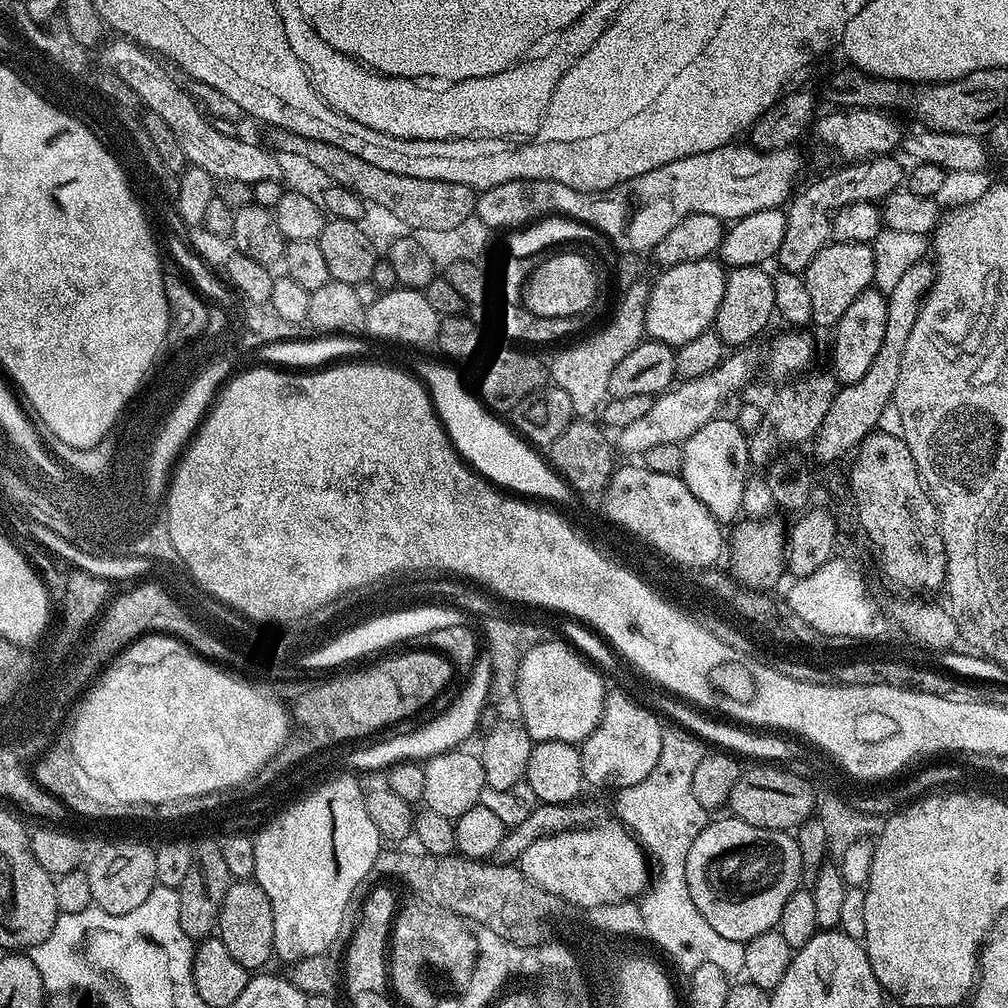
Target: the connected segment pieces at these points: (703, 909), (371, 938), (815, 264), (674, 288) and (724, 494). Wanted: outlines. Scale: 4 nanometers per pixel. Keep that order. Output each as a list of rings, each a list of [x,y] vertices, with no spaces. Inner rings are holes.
[[[713,819],[704,827],[702,834],[694,838],[690,854],[686,854],[686,886],[694,906],[698,906],[698,914],[702,914],[702,918],[706,918],[706,922],[722,934],[722,938],[747,942],[758,934],[773,931],[779,925],[786,898],[801,887],[802,858],[798,854],[795,835],[779,828],[759,828],[750,826],[750,822],[727,819]]]
[[[386,886],[372,889],[360,908],[360,921],[352,932],[352,937],[346,941],[346,951],[343,953],[342,972],[346,977],[348,992],[356,993],[362,990],[384,992],[390,984],[390,937],[392,925],[396,922],[398,898]]]
[[[829,242],[818,250],[818,254],[814,255],[813,260],[802,273],[807,293],[810,294],[812,324],[828,330],[835,329],[842,314],[846,314],[846,310],[850,307],[850,302],[854,302],[858,294],[873,287],[875,265],[871,244]]]
[[[709,258],[682,262],[673,268],[663,269],[659,274],[660,278],[656,285],[651,285],[648,295],[643,331],[648,332],[651,339],[673,346],[690,342],[690,338],[698,338],[698,334],[709,331],[716,323],[728,282],[725,265],[719,259]]]
[[[717,418],[706,422],[696,433],[684,441],[684,461],[682,479],[690,486],[690,494],[710,510],[715,520],[735,521],[741,515],[742,490],[750,479],[748,459],[749,437],[745,436],[735,419]],[[736,516],[736,517],[735,517]]]

